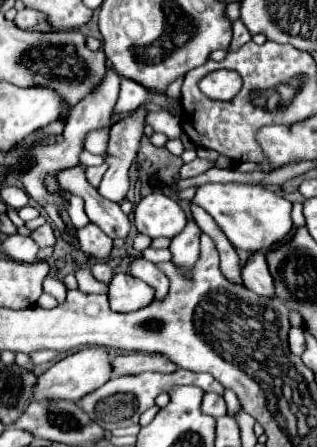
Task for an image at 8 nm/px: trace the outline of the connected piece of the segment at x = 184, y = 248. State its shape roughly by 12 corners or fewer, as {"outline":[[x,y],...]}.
{"outline":[[188,219],[172,239],[172,261],[186,271],[200,253],[200,227]]}

